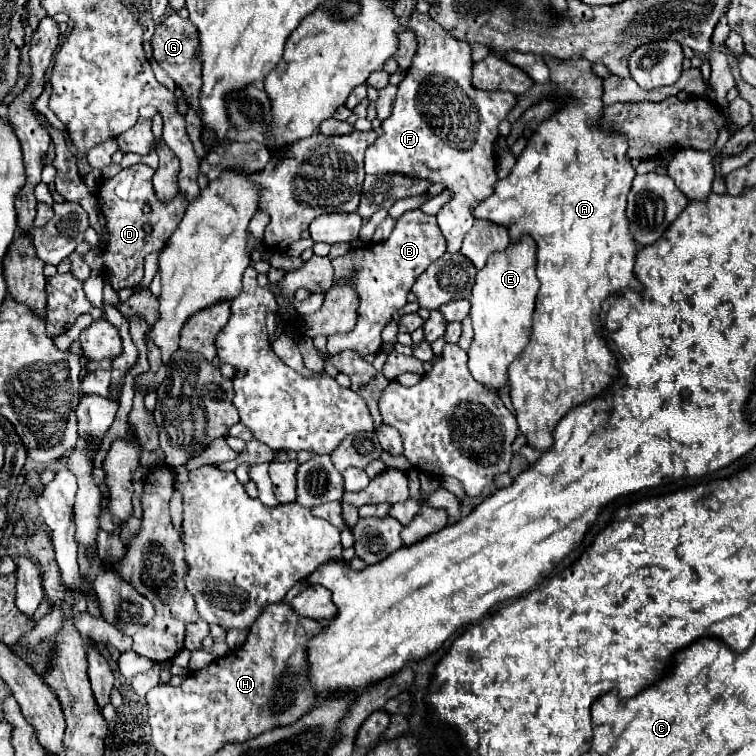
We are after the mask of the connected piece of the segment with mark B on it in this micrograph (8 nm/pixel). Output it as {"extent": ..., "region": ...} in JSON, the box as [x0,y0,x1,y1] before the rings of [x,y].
{"extent":[327,209,445,355],"region":[[[421,209],[407,211],[399,217],[393,233],[383,243],[369,243],[361,251],[349,251],[345,257],[335,257],[331,263],[335,267],[335,283],[339,279],[347,281],[347,271],[355,269],[355,289],[359,293],[359,317],[353,331],[343,335],[327,337],[327,349],[331,355],[353,349],[359,355],[377,353],[381,349],[381,331],[393,319],[393,315],[407,305],[407,295],[415,279],[441,255],[445,253],[445,239],[437,227],[433,215]]]}

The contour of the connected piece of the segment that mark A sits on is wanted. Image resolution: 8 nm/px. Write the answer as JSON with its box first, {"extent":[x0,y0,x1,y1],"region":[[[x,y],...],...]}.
{"extent":[473,57,643,453],"region":[[[545,57],[547,65],[551,67],[551,81],[557,83],[557,91],[555,91],[555,97],[563,97],[565,101],[565,107],[561,111],[557,111],[553,117],[549,117],[547,121],[543,121],[537,131],[531,135],[527,147],[523,149],[523,153],[517,157],[517,163],[513,167],[513,171],[503,179],[503,181],[497,181],[495,185],[495,191],[483,199],[483,203],[479,203],[479,207],[475,207],[473,215],[475,219],[489,219],[493,223],[499,223],[499,225],[507,225],[511,229],[511,241],[515,241],[519,235],[531,235],[535,241],[537,241],[537,277],[541,281],[541,289],[539,289],[539,295],[537,295],[537,303],[535,303],[535,313],[533,313],[533,331],[531,331],[531,339],[529,339],[529,345],[523,349],[521,355],[519,355],[516,361],[513,361],[508,368],[509,379],[509,395],[511,395],[511,403],[515,407],[515,417],[517,417],[517,423],[519,423],[519,431],[527,437],[527,445],[541,451],[541,453],[547,453],[553,445],[553,427],[563,419],[563,415],[567,415],[567,411],[603,395],[619,377],[619,367],[617,367],[617,357],[611,353],[611,349],[607,347],[607,339],[601,335],[601,319],[599,319],[599,313],[601,313],[601,305],[607,297],[611,295],[619,295],[619,293],[625,293],[623,289],[635,289],[635,291],[643,291],[643,285],[635,279],[633,275],[633,263],[635,263],[635,257],[637,257],[637,245],[629,233],[629,227],[627,227],[627,217],[625,217],[625,203],[627,203],[627,193],[631,189],[631,181],[635,177],[635,169],[631,165],[631,161],[625,157],[627,153],[627,139],[623,135],[609,135],[609,133],[603,133],[599,127],[597,127],[597,121],[599,121],[599,115],[601,115],[601,109],[603,109],[603,103],[601,103],[601,93],[603,93],[603,81],[601,77],[593,75],[591,73],[591,63],[587,59],[569,59],[569,61],[557,61],[557,59],[551,59],[551,57]]]}

